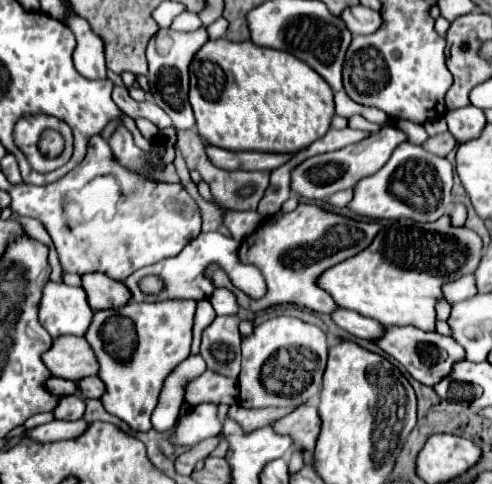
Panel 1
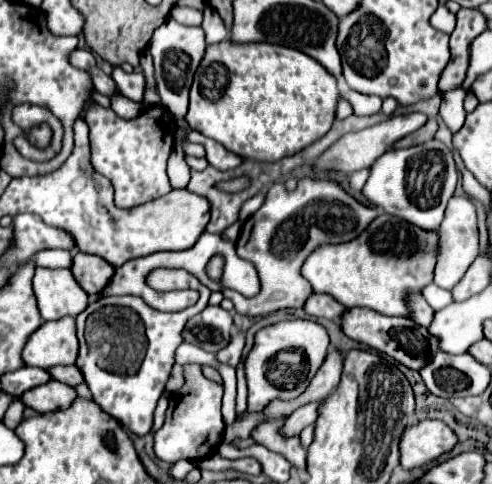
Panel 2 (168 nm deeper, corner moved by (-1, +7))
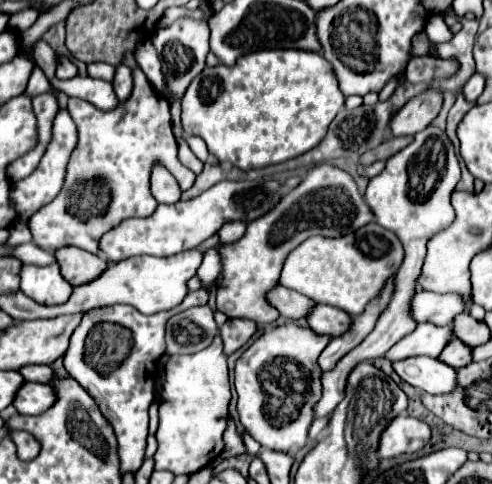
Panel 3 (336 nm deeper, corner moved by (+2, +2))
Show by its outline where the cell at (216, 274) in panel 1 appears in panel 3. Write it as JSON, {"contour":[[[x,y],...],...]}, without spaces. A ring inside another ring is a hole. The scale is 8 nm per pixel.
{"contour":[[[328,163],[312,167],[300,185],[282,197],[280,205],[276,205],[272,213],[250,221],[242,239],[222,247],[224,269],[220,275],[222,287],[216,291],[216,307],[228,317],[250,319],[254,323],[276,321],[280,313],[276,313],[276,307],[268,301],[268,289],[280,285],[280,269],[284,267],[288,253],[308,237],[348,235],[368,225],[372,219],[372,211],[346,171]]]}

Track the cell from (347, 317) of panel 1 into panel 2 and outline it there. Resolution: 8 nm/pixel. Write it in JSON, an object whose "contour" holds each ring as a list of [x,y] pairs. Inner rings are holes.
{"contour":[[[311,292],[303,304],[303,310],[309,316],[327,318],[327,320],[335,320],[335,322],[339,322],[339,308],[341,308],[341,304],[335,298],[327,296],[327,294],[317,294],[317,292]]]}

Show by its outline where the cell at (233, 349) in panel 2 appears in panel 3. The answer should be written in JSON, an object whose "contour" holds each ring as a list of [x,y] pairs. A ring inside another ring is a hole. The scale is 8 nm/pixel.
{"contour":[[[228,319],[222,327],[222,339],[224,339],[224,355],[230,357],[234,351],[238,351],[256,331],[256,323],[248,319]]]}

